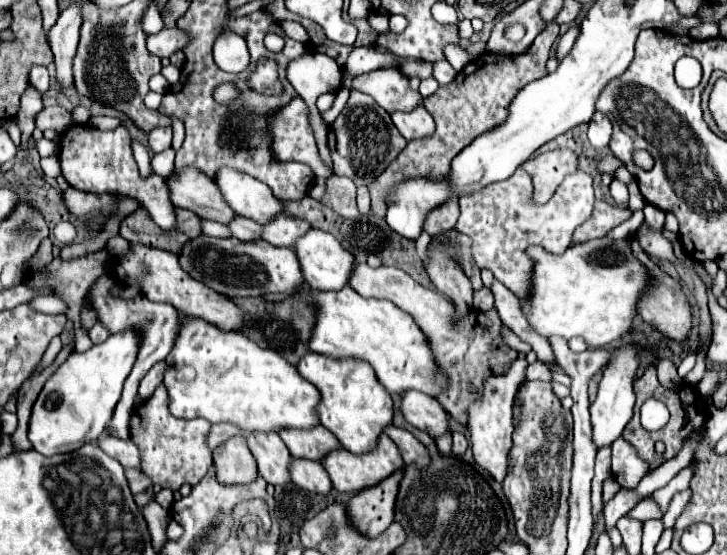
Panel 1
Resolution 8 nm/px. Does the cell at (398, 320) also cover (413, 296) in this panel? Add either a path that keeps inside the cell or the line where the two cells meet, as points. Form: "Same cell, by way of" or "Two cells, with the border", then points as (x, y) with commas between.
Two cells, with the border (354, 289), (366, 298), (391, 301), (399, 309), (411, 315), (419, 329), (427, 336), (436, 360)

